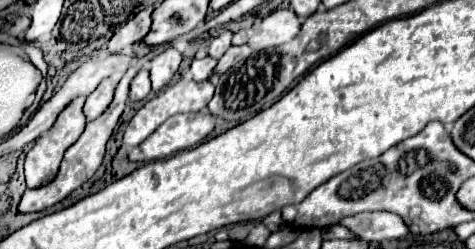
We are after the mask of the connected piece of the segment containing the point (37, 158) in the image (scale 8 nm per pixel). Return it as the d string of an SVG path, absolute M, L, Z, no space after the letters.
M76 98L72 100L58 116L58 120L54 122L54 126L40 138L34 142L34 146L28 150L26 154L26 162L24 162L24 170L26 170L26 184L28 188L40 188L48 182L52 182L58 174L58 168L60 168L60 162L62 162L62 156L64 152L80 138L80 134L84 132L84 126L86 126L86 118L82 114L82 106L84 106L84 98Z

